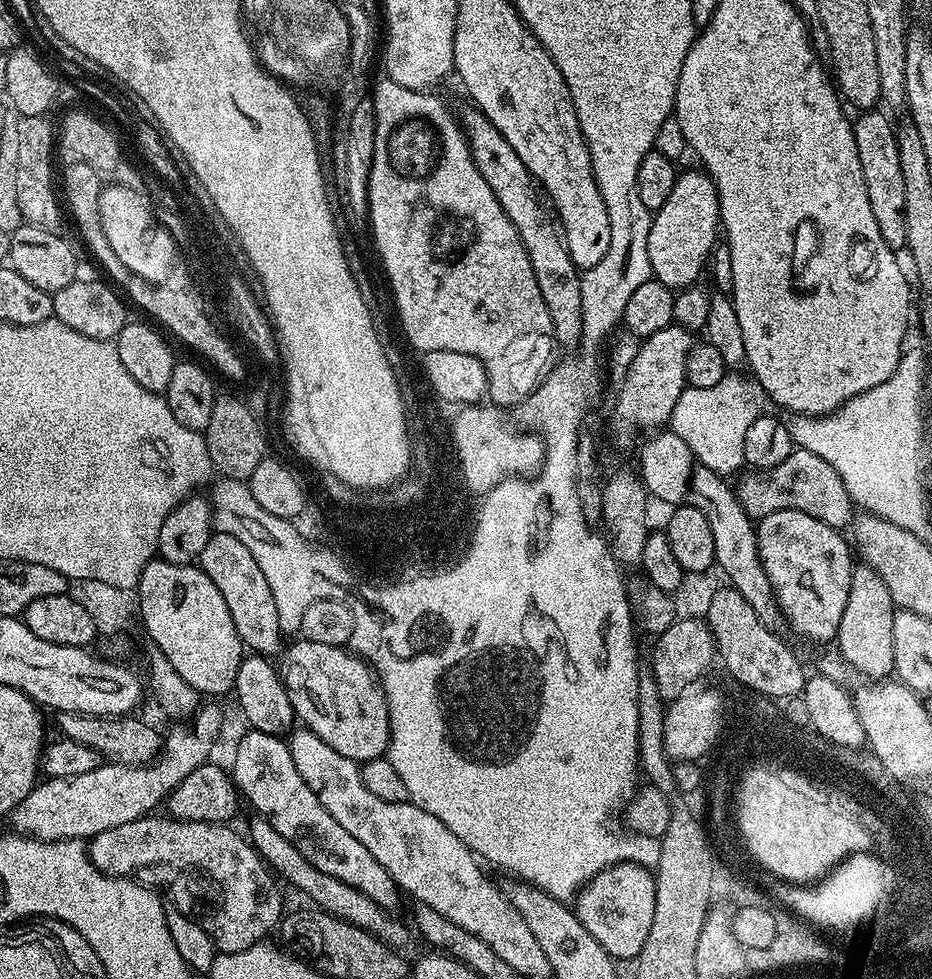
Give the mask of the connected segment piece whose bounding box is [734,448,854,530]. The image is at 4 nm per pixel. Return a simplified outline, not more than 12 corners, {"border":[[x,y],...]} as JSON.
{"border":[[796,448],[739,477],[748,516],[802,510],[831,528],[854,512],[838,470]]}

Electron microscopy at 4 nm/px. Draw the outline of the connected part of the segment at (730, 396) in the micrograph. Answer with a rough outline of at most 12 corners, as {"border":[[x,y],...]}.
{"border":[[751,379],[685,387],[670,421],[719,476],[744,464],[762,415]]}

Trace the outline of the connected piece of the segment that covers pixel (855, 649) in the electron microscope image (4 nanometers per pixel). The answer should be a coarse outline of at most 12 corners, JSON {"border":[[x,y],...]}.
{"border":[[860,562],[834,641],[853,673],[895,666],[886,582]]}

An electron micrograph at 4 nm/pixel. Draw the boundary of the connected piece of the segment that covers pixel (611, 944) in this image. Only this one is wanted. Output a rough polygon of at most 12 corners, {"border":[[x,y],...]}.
{"border":[[599,872],[574,897],[582,926],[635,961],[654,920],[656,876]]}

